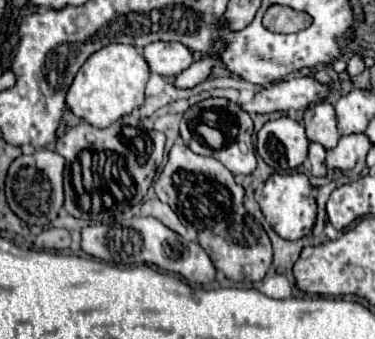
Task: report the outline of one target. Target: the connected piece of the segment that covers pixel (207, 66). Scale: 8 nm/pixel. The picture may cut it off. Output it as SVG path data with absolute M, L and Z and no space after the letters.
M204 54L200 60L196 60L188 70L180 72L174 78L176 88L194 88L210 78L214 66L220 64L220 54Z

